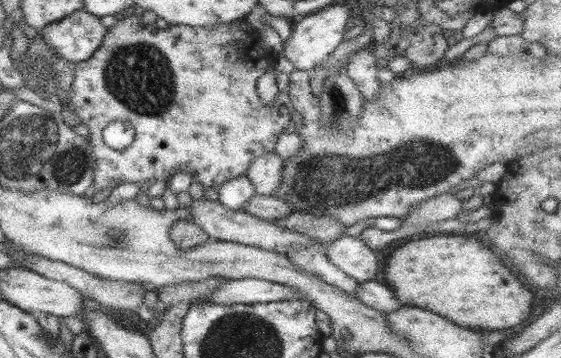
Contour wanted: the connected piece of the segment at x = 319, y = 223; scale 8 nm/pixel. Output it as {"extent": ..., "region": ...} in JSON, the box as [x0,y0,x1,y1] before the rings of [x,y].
{"extent":[273,211,346,244],"region":[[[299,211],[276,218],[273,221],[280,228],[289,228],[293,232],[306,234],[309,238],[318,240],[322,244],[336,241],[339,237],[343,236],[343,231],[346,229],[330,216],[317,218],[317,216],[312,214]]]}

